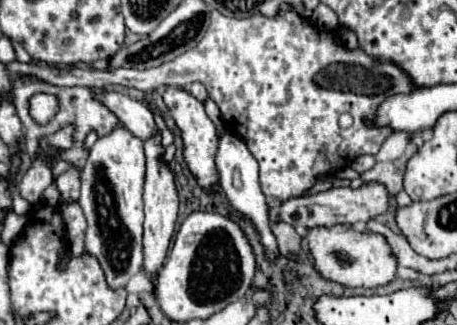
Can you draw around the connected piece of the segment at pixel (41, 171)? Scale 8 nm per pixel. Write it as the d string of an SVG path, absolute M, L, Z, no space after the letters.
M40 159L32 161L32 167L24 173L24 177L18 183L20 195L30 201L30 203L40 203L44 189L54 181L52 177L52 169L46 167L46 163L42 163Z

